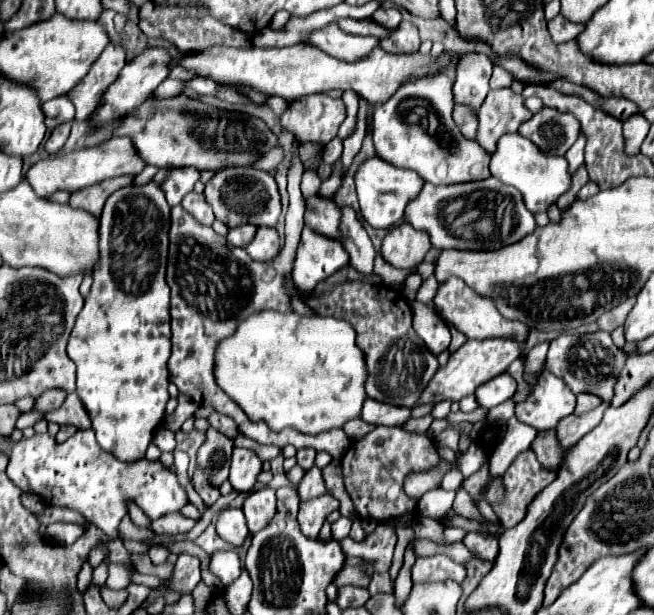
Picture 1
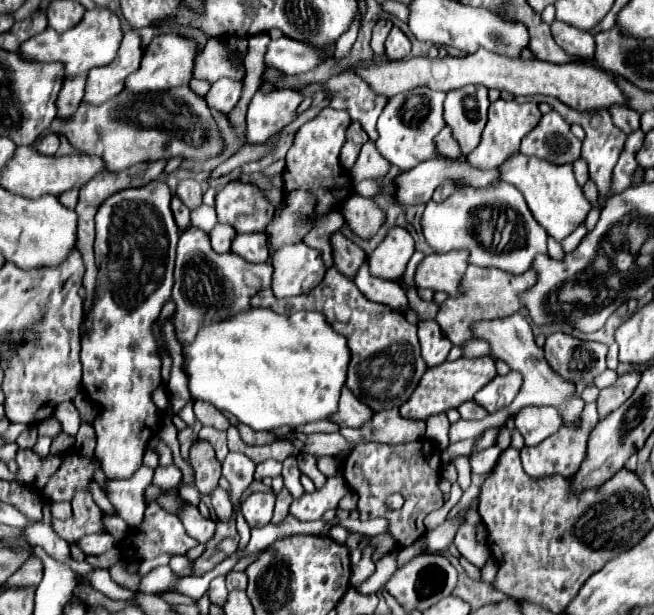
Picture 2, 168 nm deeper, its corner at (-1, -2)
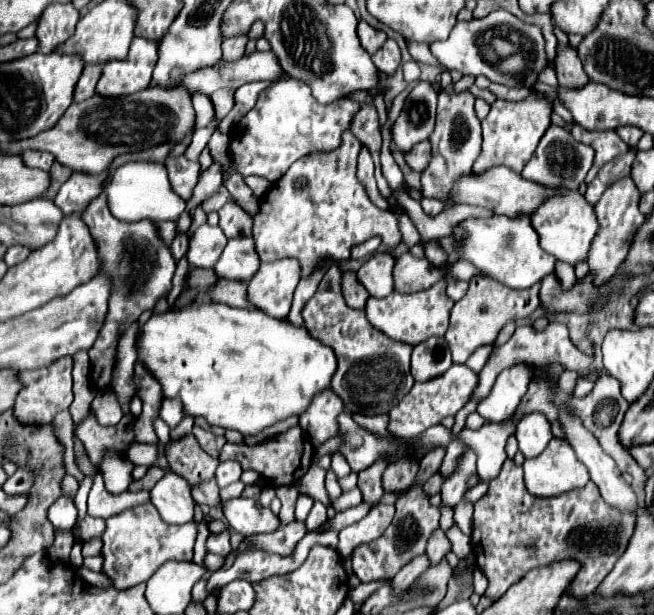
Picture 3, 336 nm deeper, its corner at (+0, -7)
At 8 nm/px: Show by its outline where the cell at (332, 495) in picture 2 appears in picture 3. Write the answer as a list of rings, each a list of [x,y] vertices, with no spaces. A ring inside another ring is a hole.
[[[289,523],[289,525],[281,525],[275,533],[269,533],[269,535],[253,535],[253,537],[245,537],[239,545],[239,553],[253,545],[253,547],[259,547],[259,549],[265,549],[265,551],[271,551],[271,553],[277,553],[281,557],[289,557],[293,555],[295,551],[295,545],[305,537],[305,523]]]

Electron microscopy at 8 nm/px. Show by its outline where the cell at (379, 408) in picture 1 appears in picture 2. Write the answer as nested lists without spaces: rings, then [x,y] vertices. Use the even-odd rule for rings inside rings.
[[[348,388],[342,390],[340,396],[340,406],[338,412],[330,418],[334,422],[338,422],[340,426],[348,426],[348,428],[358,428],[364,422],[368,422],[368,418],[372,418],[372,410],[368,410],[368,406],[364,406],[364,402],[360,402],[360,398],[356,398]]]

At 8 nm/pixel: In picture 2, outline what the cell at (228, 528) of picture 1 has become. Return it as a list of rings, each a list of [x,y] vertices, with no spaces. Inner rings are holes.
[[[216,488],[210,498],[212,498],[212,506],[214,506],[214,512],[216,512],[216,518],[222,520],[222,522],[228,522],[230,516],[232,516],[232,504],[228,500],[226,490]]]

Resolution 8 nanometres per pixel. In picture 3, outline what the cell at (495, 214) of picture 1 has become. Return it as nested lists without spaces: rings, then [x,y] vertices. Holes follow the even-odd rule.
[[[493,215],[489,219],[465,219],[463,229],[469,233],[469,237],[457,243],[457,253],[471,261],[477,269],[511,289],[533,287],[545,275],[551,275],[555,271],[557,259],[539,247],[539,239],[535,235],[535,229],[531,227],[531,219],[525,215],[517,219],[509,219],[505,215]]]

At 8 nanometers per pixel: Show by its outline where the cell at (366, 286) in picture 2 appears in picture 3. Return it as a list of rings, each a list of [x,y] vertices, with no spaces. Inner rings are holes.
[[[441,279],[441,283],[435,283],[431,289],[421,291],[421,293],[413,293],[413,295],[391,293],[389,297],[383,297],[383,299],[371,297],[367,301],[365,313],[367,313],[367,321],[377,331],[383,331],[383,335],[387,335],[389,339],[401,341],[407,345],[417,345],[431,335],[435,335],[435,337],[445,335],[445,331],[449,327],[449,313],[451,313],[453,305],[455,305],[455,301],[451,301],[445,293],[445,279]]]

